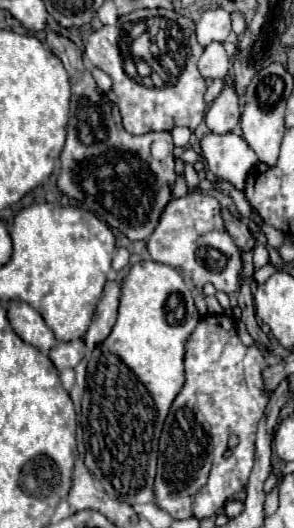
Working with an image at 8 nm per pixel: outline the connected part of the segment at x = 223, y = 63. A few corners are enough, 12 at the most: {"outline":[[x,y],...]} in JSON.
{"outline":[[221,43],[205,47],[199,71],[205,79],[225,77],[229,57]]}

